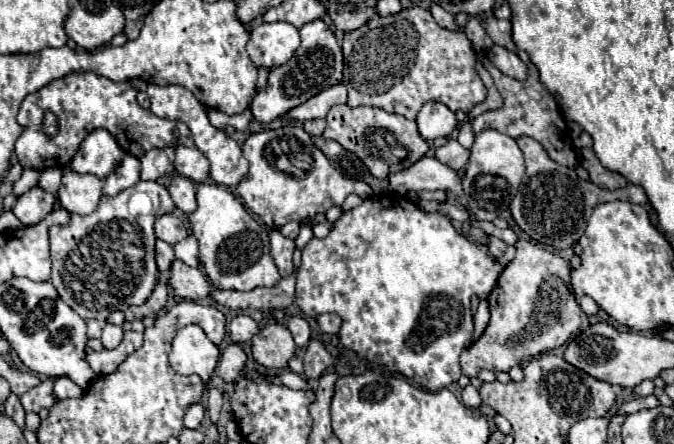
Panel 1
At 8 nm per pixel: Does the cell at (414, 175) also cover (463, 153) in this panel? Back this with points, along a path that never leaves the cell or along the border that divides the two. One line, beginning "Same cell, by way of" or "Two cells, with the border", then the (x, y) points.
Two cells, with the border (432, 155), (435, 158), (437, 158), (439, 162), (442, 162), (443, 164), (449, 166), (449, 168), (459, 171)

